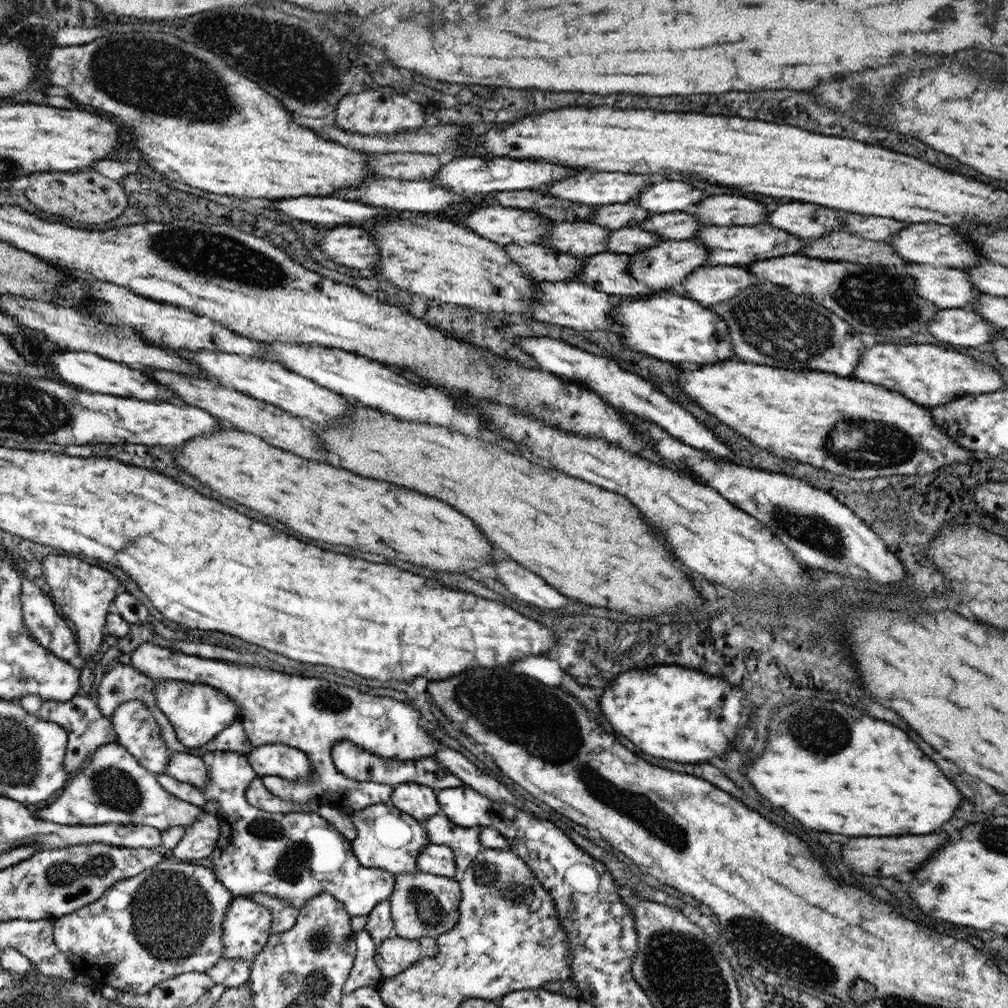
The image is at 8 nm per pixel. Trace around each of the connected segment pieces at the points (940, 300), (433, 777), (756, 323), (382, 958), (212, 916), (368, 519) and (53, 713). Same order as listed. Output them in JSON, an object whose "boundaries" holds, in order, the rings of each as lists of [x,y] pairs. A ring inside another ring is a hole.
{"boundaries":[[[[909,263],[903,267],[905,274],[914,276],[916,282],[916,294],[920,298],[926,298],[934,302],[940,309],[959,309],[974,306],[980,290],[972,286],[972,280],[968,280],[968,274],[964,269],[949,269],[946,267],[936,267],[929,264]]],[[[340,740],[332,746],[332,761],[336,765],[336,769],[341,770],[346,777],[358,779],[358,781],[372,781],[377,783],[386,783],[397,786],[402,783],[415,782],[424,786],[429,786],[435,790],[444,788],[464,788],[467,786],[462,779],[450,773],[442,763],[436,761],[436,757],[418,758],[418,760],[408,760],[408,762],[400,762],[400,760],[390,760],[390,758],[380,758],[374,756],[370,752],[366,752],[364,748],[348,742],[348,740]]],[[[760,282],[711,308],[728,325],[732,352],[744,362],[788,370],[817,370],[852,377],[866,349],[860,333],[832,310],[782,285]],[[788,346],[788,348],[778,348]]],[[[397,936],[386,938],[378,945],[374,956],[382,980],[398,977],[422,957],[435,955],[437,952],[436,940],[422,938],[407,940]]],[[[162,860],[152,869],[136,877],[118,881],[104,896],[76,913],[54,921],[55,943],[62,954],[73,963],[76,976],[90,978],[104,986],[120,988],[124,992],[144,994],[164,980],[188,972],[205,973],[221,960],[221,923],[232,902],[232,892],[222,886],[212,868],[197,863],[178,863]]],[[[230,425],[221,428],[214,435],[197,437],[185,443],[184,449],[170,449],[180,466],[186,468],[188,474],[196,476],[200,482],[208,484],[212,490],[220,492],[244,504],[252,510],[258,510],[266,516],[272,516],[292,530],[324,540],[334,546],[350,546],[370,554],[392,554],[392,558],[400,558],[414,566],[424,566],[434,572],[456,572],[456,574],[470,574],[476,572],[486,562],[492,562],[492,544],[480,532],[480,528],[468,516],[460,514],[452,506],[428,498],[424,494],[416,494],[414,490],[406,490],[388,482],[368,480],[356,476],[348,470],[336,470],[328,463],[301,458],[293,452],[282,450],[273,444],[265,442],[261,436],[240,431]]],[[[77,695],[66,702],[56,702],[56,700],[44,701],[40,705],[36,716],[50,723],[58,723],[69,731],[69,748],[66,749],[66,772],[77,772],[83,764],[92,759],[92,753],[108,743],[116,743],[116,732],[108,717],[104,717],[99,710],[97,700],[89,697]]]]}

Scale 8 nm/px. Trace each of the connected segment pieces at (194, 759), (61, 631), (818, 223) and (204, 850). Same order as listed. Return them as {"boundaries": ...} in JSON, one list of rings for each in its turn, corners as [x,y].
{"boundaries":[[[[180,751],[171,753],[168,763],[166,763],[166,774],[173,775],[175,779],[182,782],[192,783],[200,790],[204,791],[208,783],[208,770],[203,757],[186,754]]],[[[26,577],[21,580],[22,614],[28,634],[57,655],[70,660],[70,628],[54,608],[52,600]]],[[[794,201],[790,204],[778,204],[775,210],[768,211],[765,223],[806,240],[822,237],[832,231],[844,230],[840,226],[842,212],[828,210],[824,206],[814,206],[812,203],[800,204]]],[[[202,808],[198,821],[185,827],[184,837],[168,854],[183,860],[208,859],[220,838],[221,825],[218,818]]]]}

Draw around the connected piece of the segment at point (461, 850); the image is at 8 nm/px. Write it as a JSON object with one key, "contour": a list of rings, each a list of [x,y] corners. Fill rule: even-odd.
{"contour":[[[443,812],[434,814],[422,824],[428,833],[430,843],[442,844],[452,850],[456,861],[456,874],[459,876],[464,874],[464,871],[472,864],[478,852],[485,849],[478,839],[483,826],[466,828],[455,825]]]}

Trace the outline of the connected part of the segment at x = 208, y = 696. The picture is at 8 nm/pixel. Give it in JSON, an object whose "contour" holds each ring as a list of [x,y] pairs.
{"contour":[[[162,679],[155,682],[154,694],[157,695],[157,705],[161,712],[172,723],[178,740],[190,748],[204,746],[228,725],[242,718],[237,710],[238,704],[229,695],[211,686]]]}

